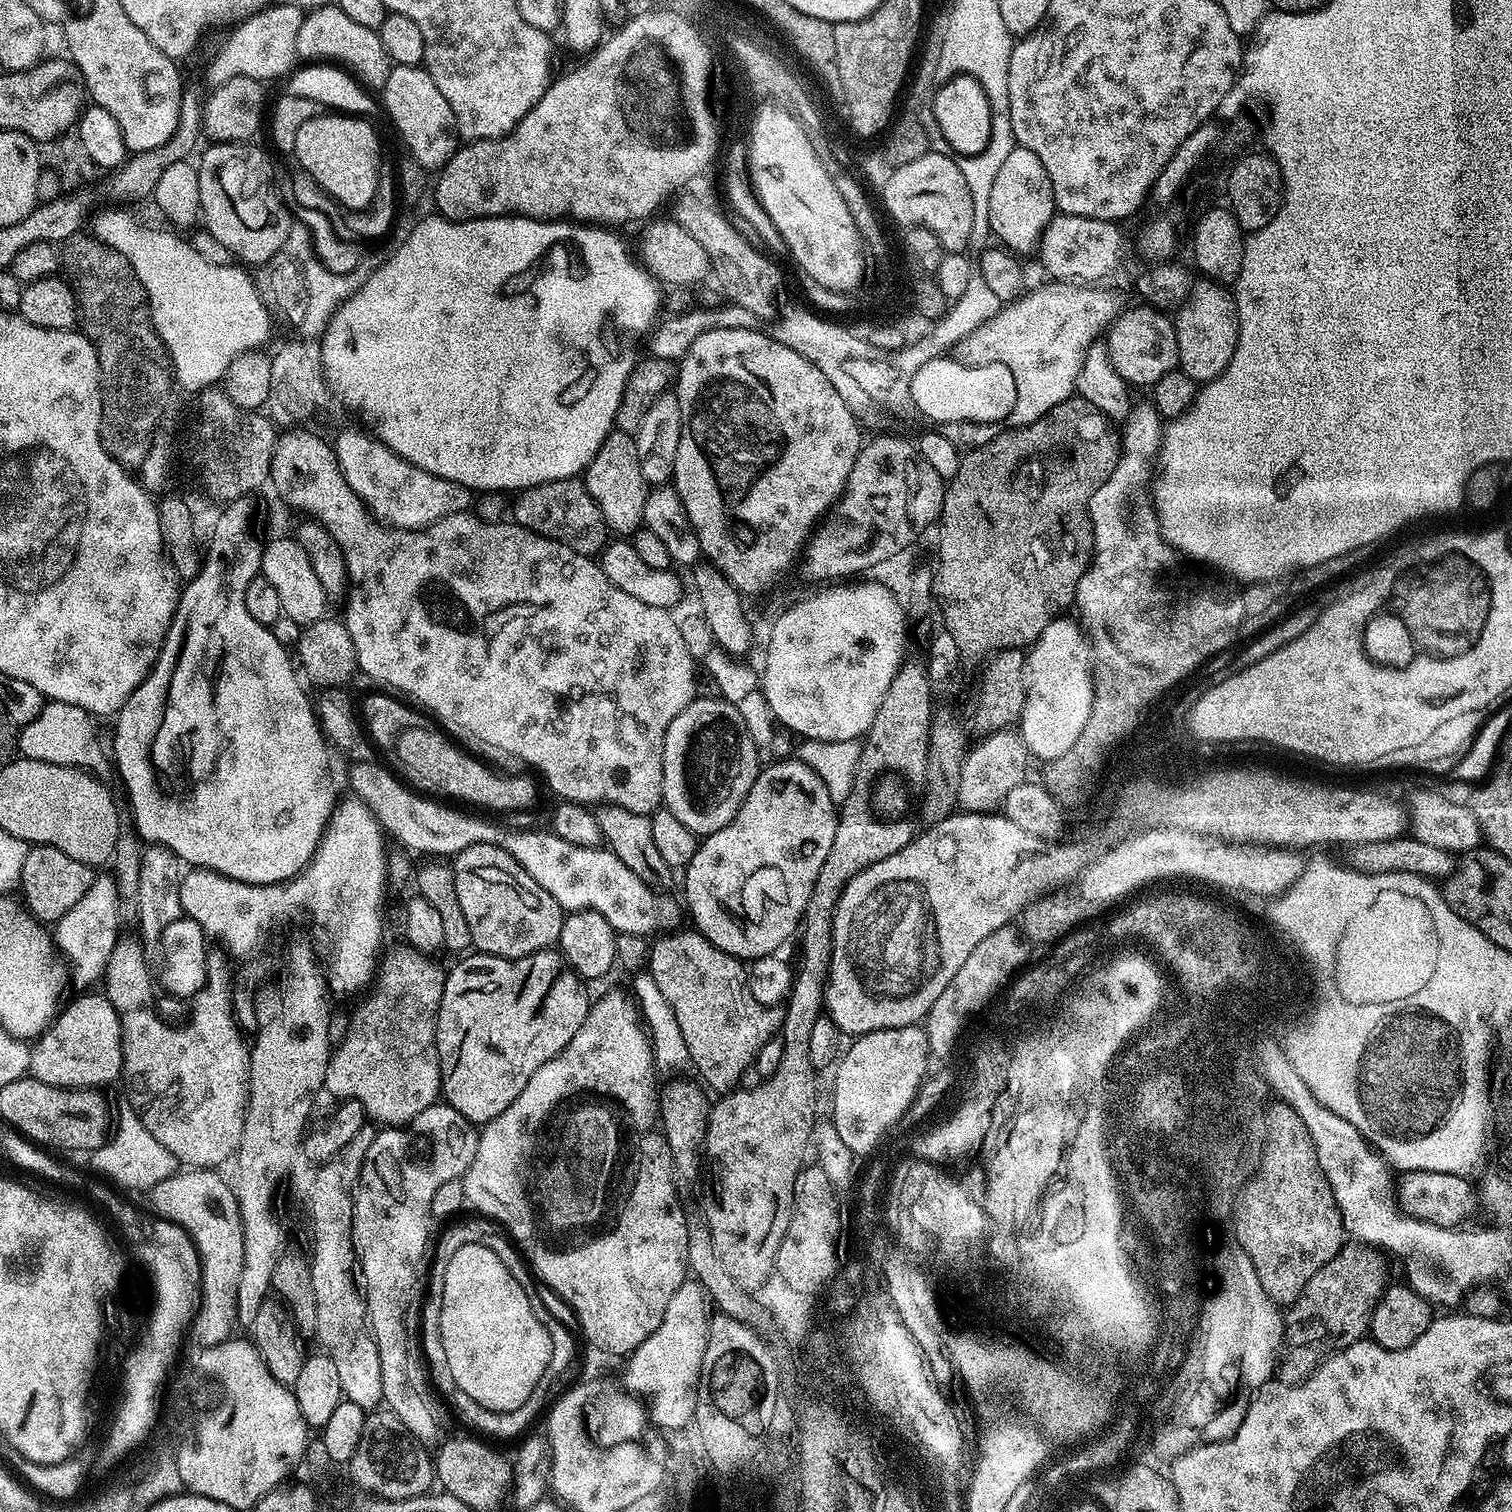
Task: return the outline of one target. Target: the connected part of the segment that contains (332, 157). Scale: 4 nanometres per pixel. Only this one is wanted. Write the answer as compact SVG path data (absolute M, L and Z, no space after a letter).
M321 114L298 129L294 159L312 175L324 192L329 192L344 210L368 207L374 198L382 161L380 140L367 119L355 114Z

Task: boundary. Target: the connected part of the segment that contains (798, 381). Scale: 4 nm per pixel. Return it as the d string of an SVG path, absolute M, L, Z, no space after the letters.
M755 327L742 329L714 329L694 340L689 352L678 364L678 375L674 391L682 410L682 438L678 438L678 458L674 462L672 480L676 493L686 506L686 514L698 534L700 551L707 563L716 567L745 597L756 596L772 588L792 568L796 559L801 559L814 529L821 523L820 515L832 508L832 503L843 497L851 471L854 470L856 455L862 447L860 424L857 413L842 400L841 395L830 384L825 374L818 370L802 354L773 339L767 332L758 332Z

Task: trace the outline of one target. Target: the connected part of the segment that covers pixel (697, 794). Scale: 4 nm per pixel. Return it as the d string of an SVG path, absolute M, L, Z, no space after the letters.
M715 695L697 698L692 701L666 730L664 739L664 799L663 807L672 811L674 818L682 822L697 837L703 838L722 830L738 814L750 786L756 780L756 773L761 771L762 763L756 757L758 746L746 730L746 722L742 722L739 707Z

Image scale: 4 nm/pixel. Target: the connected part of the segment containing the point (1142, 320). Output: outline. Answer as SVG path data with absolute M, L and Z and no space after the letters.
M1132 308L1129 312L1128 309L1121 311L1107 329L1106 343L1113 370L1129 386L1156 384L1158 378L1162 378L1162 374L1177 371L1180 362L1175 323L1152 308Z

